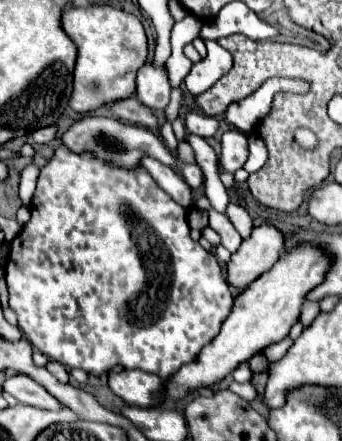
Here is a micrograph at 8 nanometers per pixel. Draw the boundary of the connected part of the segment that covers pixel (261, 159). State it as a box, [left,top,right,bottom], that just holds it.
[245,134,267,172]

